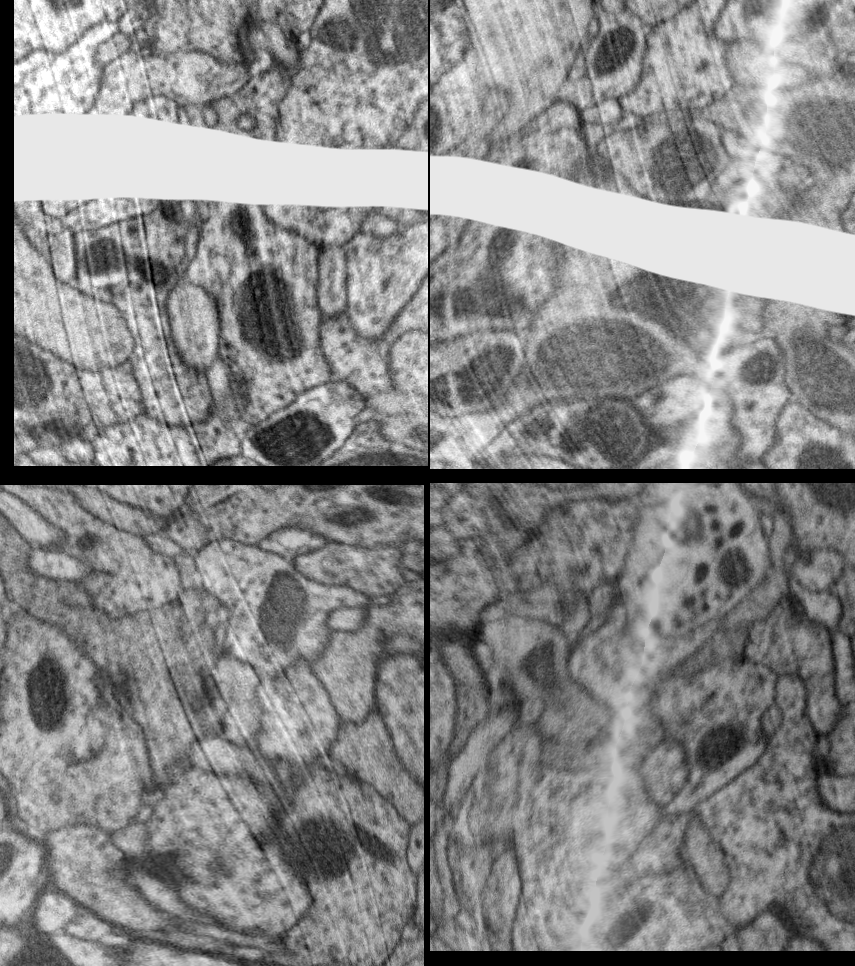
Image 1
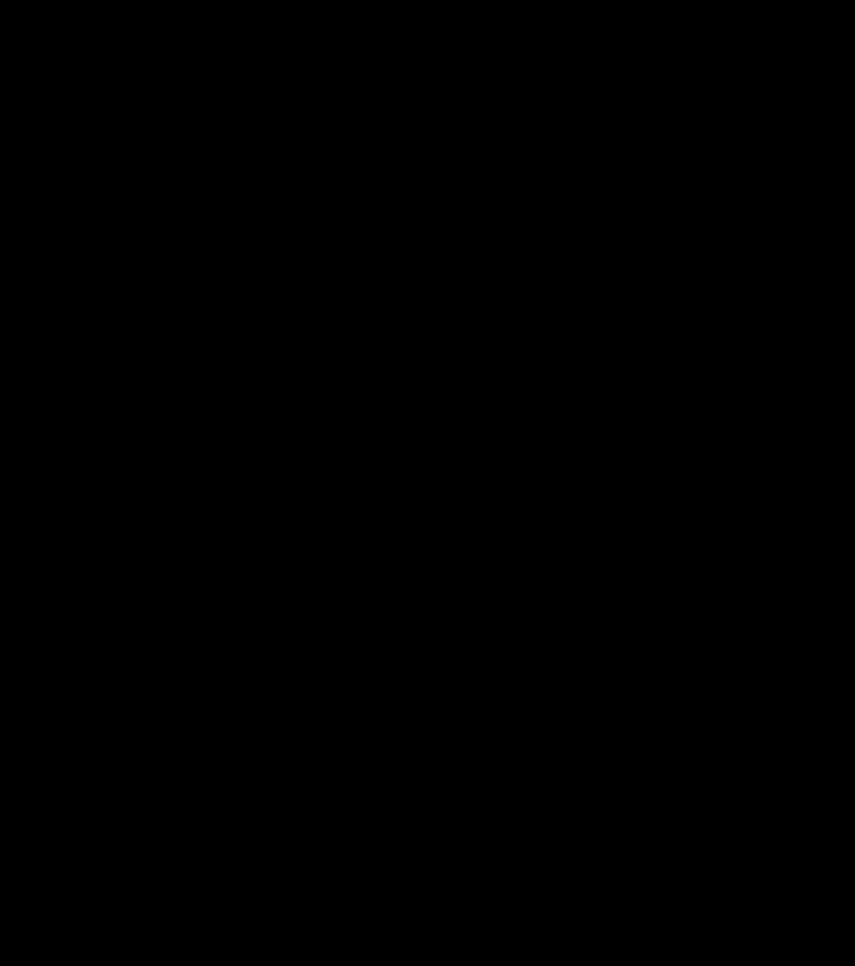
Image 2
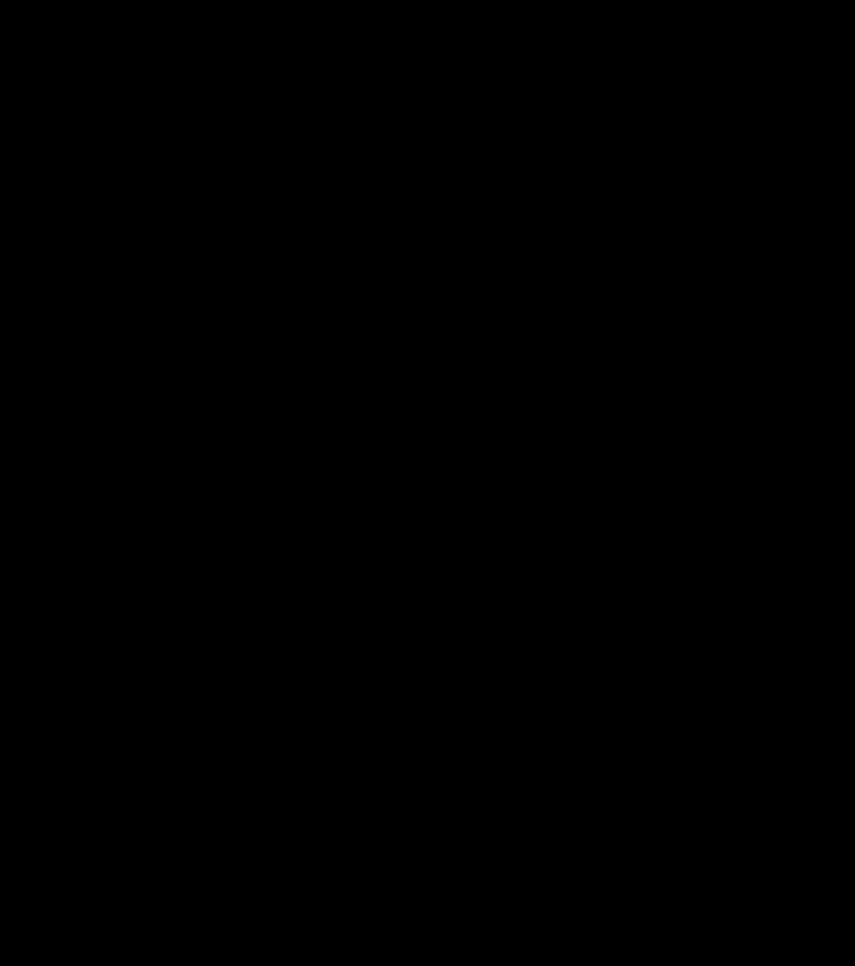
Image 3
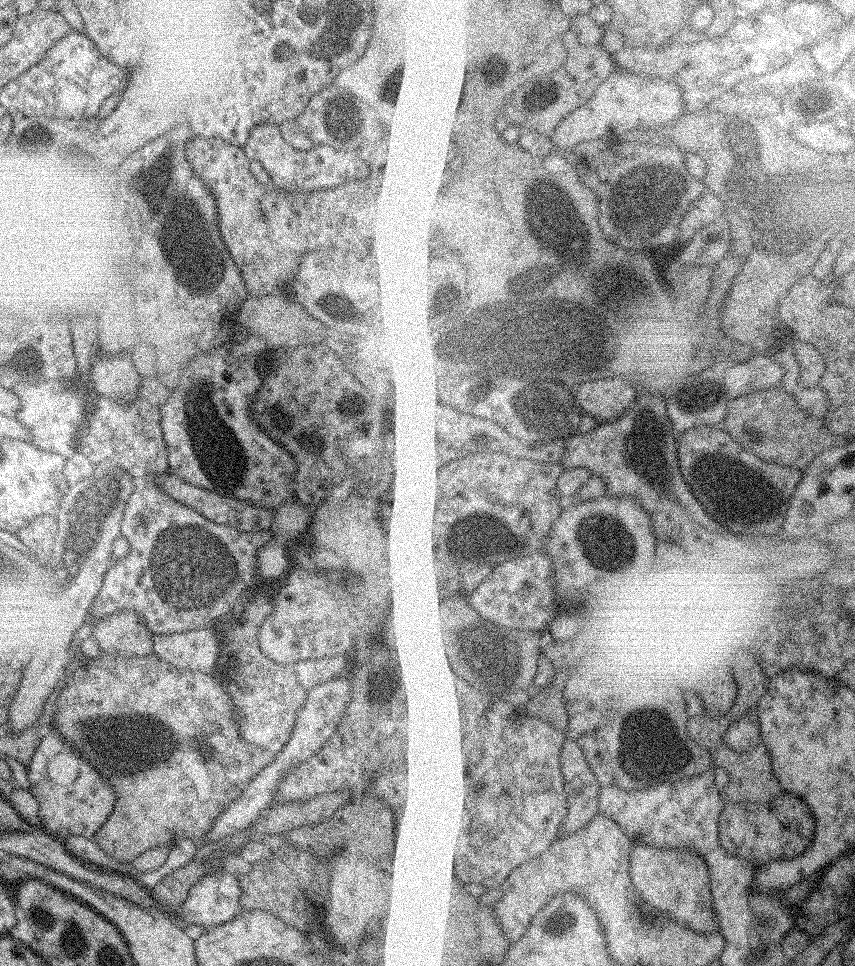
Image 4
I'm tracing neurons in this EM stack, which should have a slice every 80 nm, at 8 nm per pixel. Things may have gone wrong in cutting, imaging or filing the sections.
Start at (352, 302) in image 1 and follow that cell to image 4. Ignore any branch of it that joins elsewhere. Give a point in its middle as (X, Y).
(322, 168)

